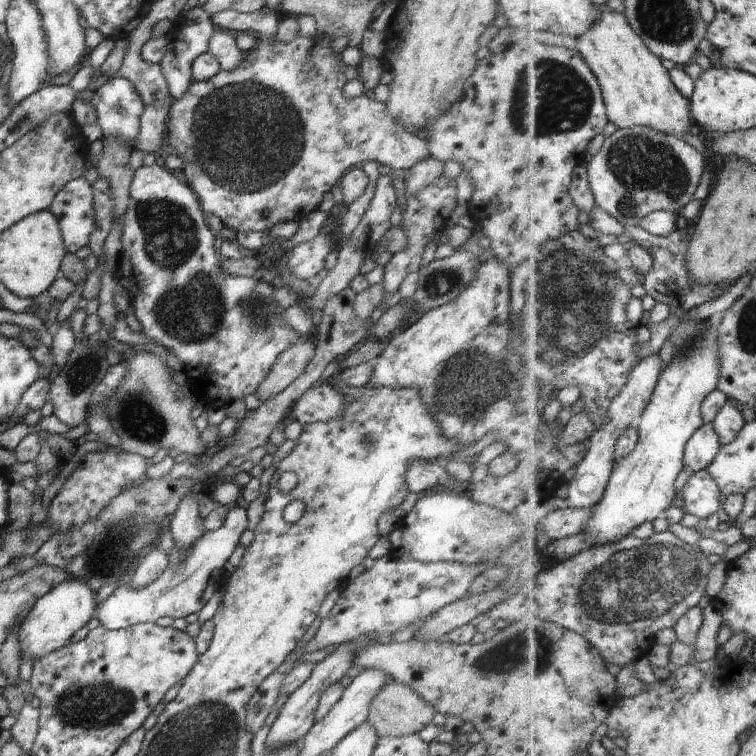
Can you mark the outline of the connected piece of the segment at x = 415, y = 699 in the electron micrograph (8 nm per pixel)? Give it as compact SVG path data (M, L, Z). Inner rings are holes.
M388 680L378 694L374 696L374 700L368 706L367 721L376 736L380 737L404 737L410 734L419 734L419 732L428 724L433 722L436 714L434 708L427 704L420 696L416 695L408 686L401 684L399 681Z

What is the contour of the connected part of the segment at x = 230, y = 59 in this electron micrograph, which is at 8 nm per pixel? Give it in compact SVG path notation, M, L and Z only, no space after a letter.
M216 26L208 40L208 53L218 60L221 70L231 70L242 62L244 52L238 49L234 33Z

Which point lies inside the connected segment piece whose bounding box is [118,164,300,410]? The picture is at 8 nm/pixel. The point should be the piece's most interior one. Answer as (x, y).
(227, 331)

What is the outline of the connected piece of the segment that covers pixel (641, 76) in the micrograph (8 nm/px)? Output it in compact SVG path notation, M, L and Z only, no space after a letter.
M614 11L602 13L594 30L576 39L575 50L584 56L591 71L599 78L609 117L618 129L650 126L679 138L698 131L691 100L676 88L670 70L662 62L663 58L648 48L640 34L632 28L628 16Z

